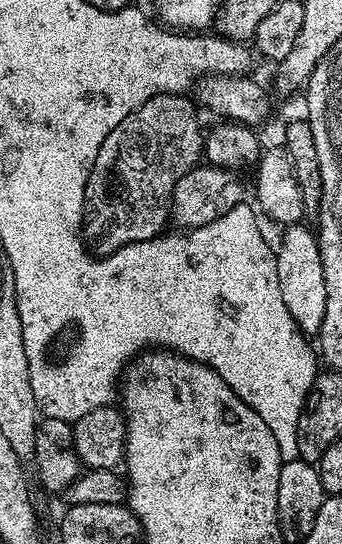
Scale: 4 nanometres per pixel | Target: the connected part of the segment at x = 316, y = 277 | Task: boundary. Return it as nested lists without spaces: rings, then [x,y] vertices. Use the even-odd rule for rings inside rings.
[[[298,223],[283,229],[280,248],[278,244],[275,249],[278,286],[282,290],[286,310],[290,310],[297,328],[305,334],[316,334],[322,326],[322,314],[326,314],[326,278],[322,274],[322,254],[317,233],[304,227],[303,223]]]

